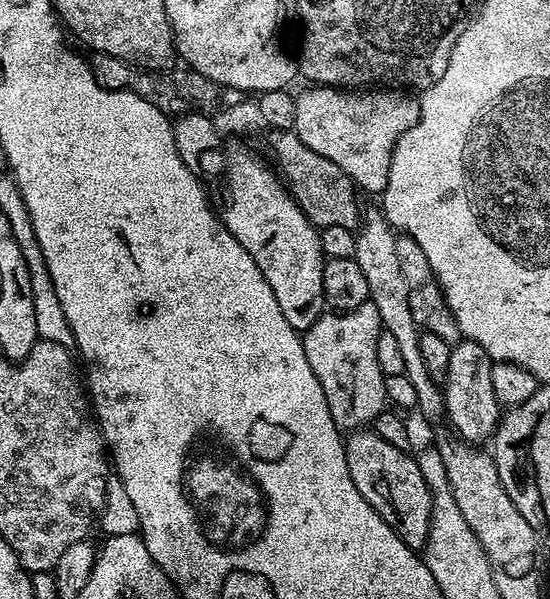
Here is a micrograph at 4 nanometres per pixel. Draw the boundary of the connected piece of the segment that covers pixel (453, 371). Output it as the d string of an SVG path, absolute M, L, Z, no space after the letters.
M463 338L453 344L448 357L448 373L444 380L444 394L446 396L445 422L450 422L449 430L458 438L466 440L467 443L482 445L493 436L498 427L500 418L500 404L496 393L492 389L492 365L495 360L476 341Z

